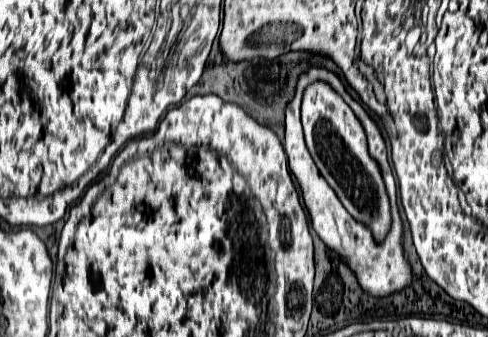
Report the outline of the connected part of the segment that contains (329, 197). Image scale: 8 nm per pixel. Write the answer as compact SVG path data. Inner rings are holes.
M310 67L310 71L300 77L298 87L296 87L296 97L286 107L286 155L288 155L288 161L290 161L290 171L296 175L298 183L300 183L302 197L304 197L306 209L310 213L310 221L312 221L314 231L320 235L320 239L326 243L328 249L336 251L350 265L350 269L358 277L360 287L364 291L368 291L370 295L376 295L376 297L384 297L384 295L390 295L392 291L400 291L400 287L408 287L408 279L412 279L412 273L410 273L410 263L408 263L408 259L404 259L404 251L402 251L402 221L400 221L400 215L398 215L397 181L388 162L386 143L382 139L382 133L380 133L378 125L370 119L370 115L364 111L364 107L350 97L350 93L344 89L342 81L338 79L338 75L334 75L332 71L326 71L322 67ZM316 81L328 83L350 105L350 109L356 113L356 117L360 119L360 123L366 131L369 153L373 159L376 159L376 163L382 169L386 193L390 197L390 213L392 213L392 225L390 225L390 231L388 231L388 235L382 243L374 241L372 231L364 223L352 219L352 215L344 209L344 205L340 203L336 193L330 189L330 185L320 175L318 167L314 165L314 161L312 161L308 149L306 149L304 135L302 135L302 123L300 123L300 103L302 103L302 95L304 95L306 87L316 83Z

